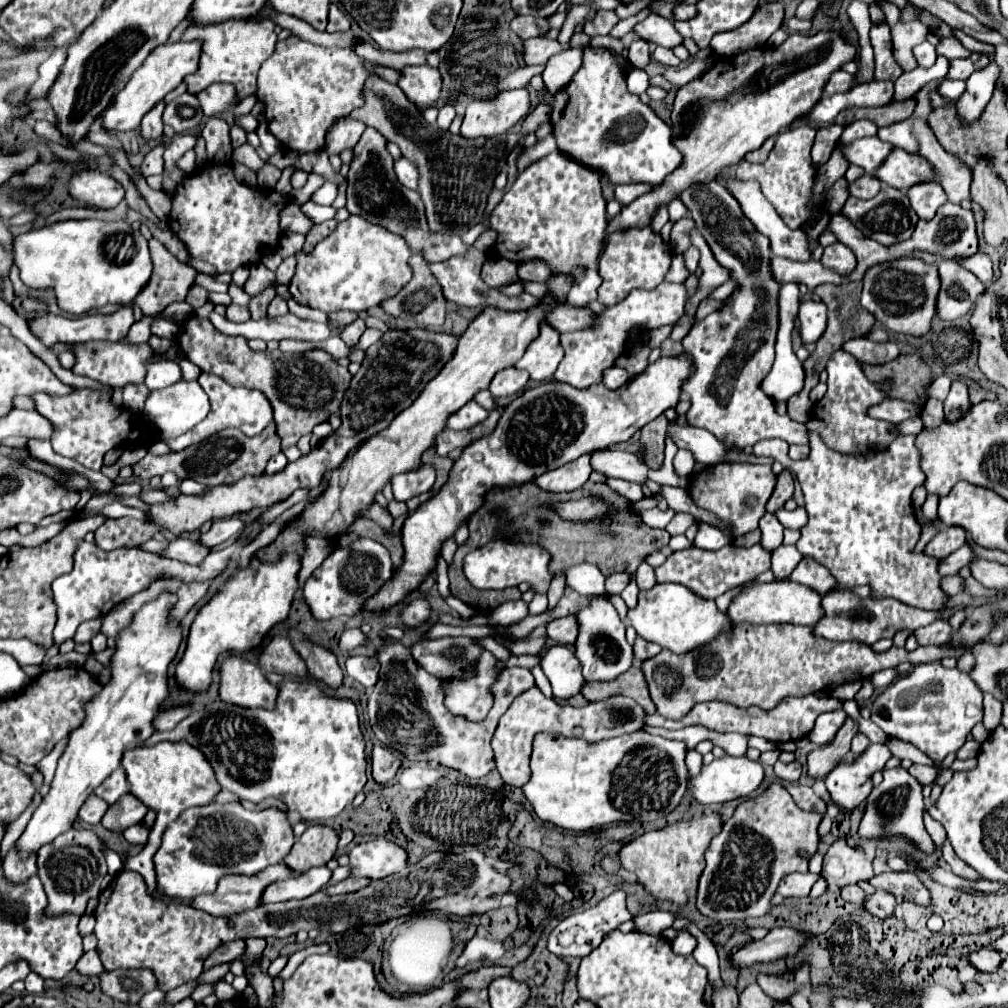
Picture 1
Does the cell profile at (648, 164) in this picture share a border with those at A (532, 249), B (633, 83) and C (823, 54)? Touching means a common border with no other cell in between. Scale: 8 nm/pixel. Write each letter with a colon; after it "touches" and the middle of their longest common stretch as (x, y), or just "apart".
A: touches (578, 161)
B: touches (626, 86)
C: touches (682, 158)

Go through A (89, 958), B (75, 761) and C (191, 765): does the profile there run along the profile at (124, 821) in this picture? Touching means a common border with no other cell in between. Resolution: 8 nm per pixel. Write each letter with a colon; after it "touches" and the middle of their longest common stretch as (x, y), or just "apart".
A: apart
B: apart
C: touches (139, 800)

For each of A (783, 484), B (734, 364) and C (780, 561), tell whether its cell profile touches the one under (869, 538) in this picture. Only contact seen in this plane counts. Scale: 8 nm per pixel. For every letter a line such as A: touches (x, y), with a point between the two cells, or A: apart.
A: touches (791, 472)
B: touches (772, 439)
C: touches (799, 550)

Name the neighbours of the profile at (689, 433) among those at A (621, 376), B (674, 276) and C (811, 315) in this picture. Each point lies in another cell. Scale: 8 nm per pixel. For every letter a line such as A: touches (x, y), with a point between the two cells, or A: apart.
A: apart
B: apart
C: apart

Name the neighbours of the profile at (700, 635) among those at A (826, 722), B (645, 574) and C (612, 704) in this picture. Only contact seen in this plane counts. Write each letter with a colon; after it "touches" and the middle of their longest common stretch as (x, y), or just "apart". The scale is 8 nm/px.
A: apart
B: touches (649, 588)
C: apart

